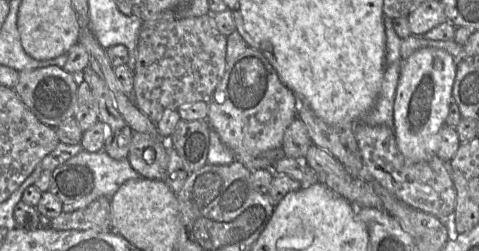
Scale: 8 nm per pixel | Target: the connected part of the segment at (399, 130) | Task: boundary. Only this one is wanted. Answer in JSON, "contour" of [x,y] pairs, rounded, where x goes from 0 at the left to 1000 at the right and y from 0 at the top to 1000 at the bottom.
{"contour":[[[879,191],[839,239],[823,394],[820,522],[835,606],[858,649],[889,641],[910,618],[912,530],[929,498],[944,406],[954,243],[933,203]]]}

